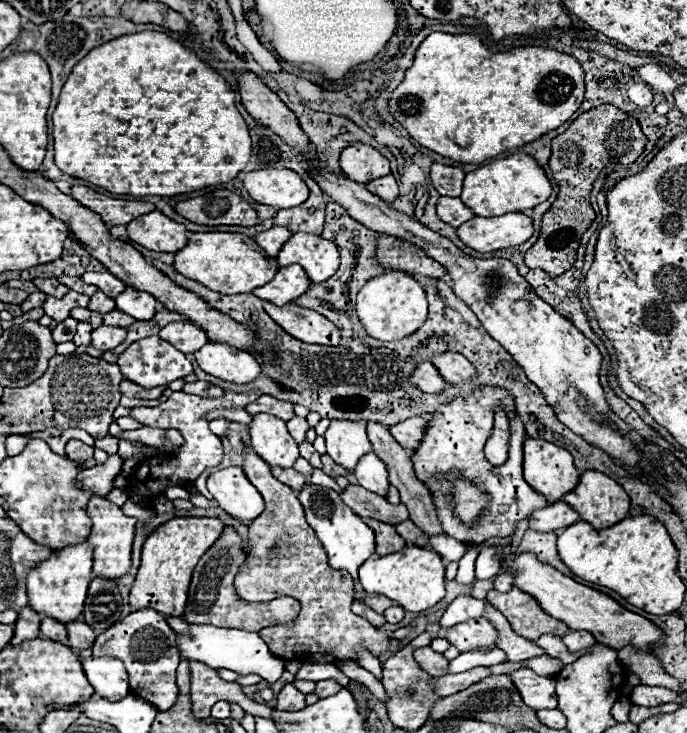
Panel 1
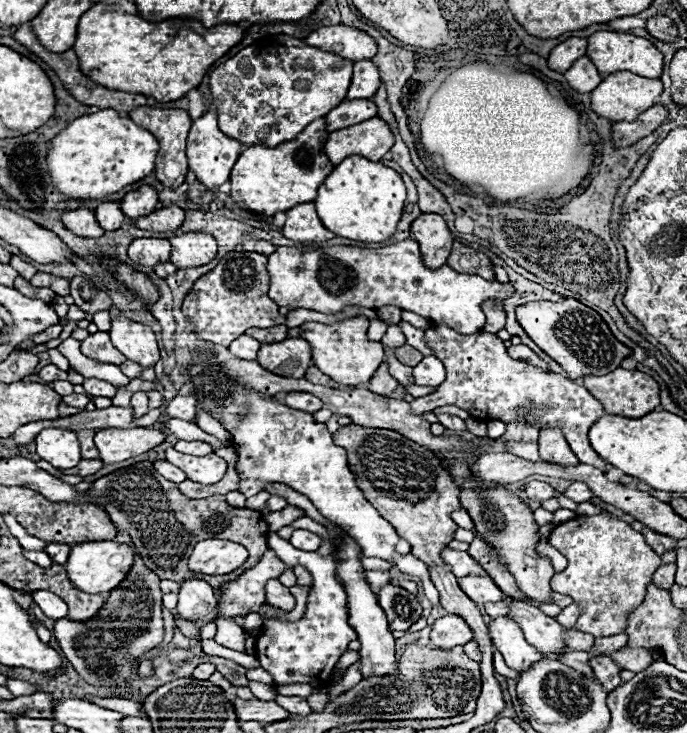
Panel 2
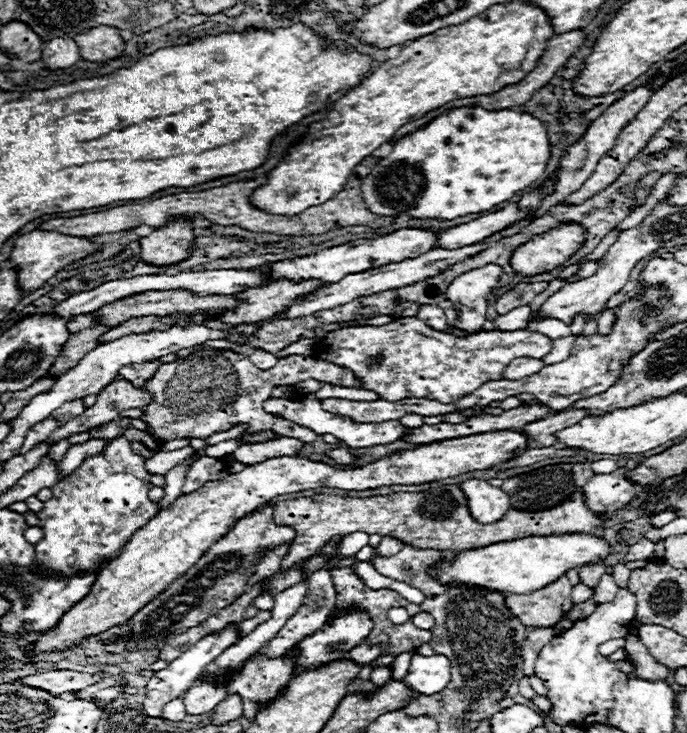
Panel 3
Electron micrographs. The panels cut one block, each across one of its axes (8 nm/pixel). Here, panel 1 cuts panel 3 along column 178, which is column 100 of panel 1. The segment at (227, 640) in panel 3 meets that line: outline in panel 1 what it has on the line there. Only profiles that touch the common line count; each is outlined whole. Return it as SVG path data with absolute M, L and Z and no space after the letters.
M90 656L82 660L82 668L102 698L126 698L130 694L128 674L122 660L114 656Z

